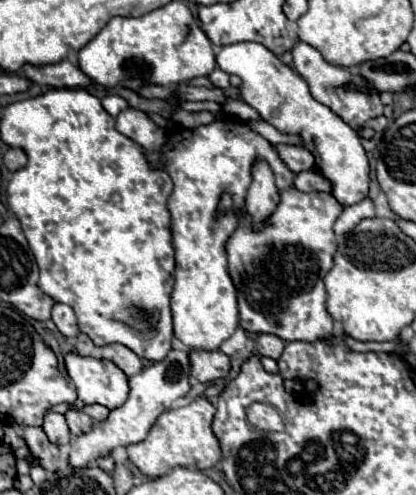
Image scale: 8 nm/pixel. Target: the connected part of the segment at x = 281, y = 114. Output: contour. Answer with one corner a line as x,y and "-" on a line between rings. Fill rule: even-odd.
233,43
221,47
221,51
217,55
217,65
225,73
233,73
241,79
239,97
257,109
261,119
271,123
277,131
303,139
303,147
315,157
313,171
331,183
331,195
335,195
339,205
349,207
367,199
371,167
359,133
343,123
329,107
315,101
307,81
267,47
259,43

